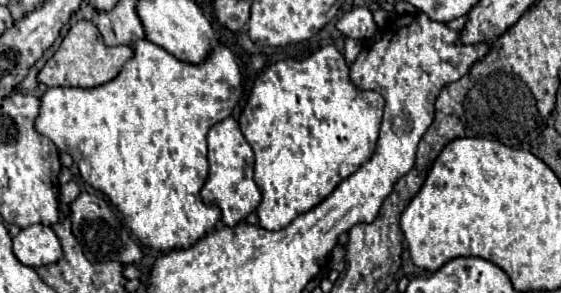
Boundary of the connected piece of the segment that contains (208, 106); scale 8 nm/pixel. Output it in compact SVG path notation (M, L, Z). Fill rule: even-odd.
M138 40L134 44L134 56L124 64L124 68L120 70L120 74L102 84L102 86L94 86L94 88L74 88L74 86L58 86L58 88L48 88L44 92L44 96L40 98L42 108L40 108L40 116L36 118L36 130L44 136L48 136L58 148L60 152L68 152L74 162L80 168L80 176L84 178L86 184L90 184L94 190L100 190L102 194L108 196L108 200L122 212L126 224L130 226L130 230L140 238L140 242L144 246L152 246L156 250L172 250L172 248L188 248L192 244L196 244L196 240L204 238L212 228L218 226L220 220L220 210L214 206L206 206L200 200L200 188L204 186L204 180L208 176L208 150L206 150L206 134L208 130L226 120L228 116L232 116L234 106L238 104L240 96L242 96L242 81L239 59L230 52L229 48L222 44L214 44L212 50L208 52L206 60L200 64L188 64L182 62L178 58L174 58L170 52L166 52L164 48L152 44L150 40Z

